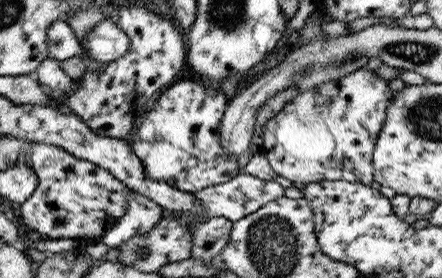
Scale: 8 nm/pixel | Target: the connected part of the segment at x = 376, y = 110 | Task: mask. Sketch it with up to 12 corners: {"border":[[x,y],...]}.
{"border":[[368,68],[264,125],[275,174],[370,186],[394,94]]}

